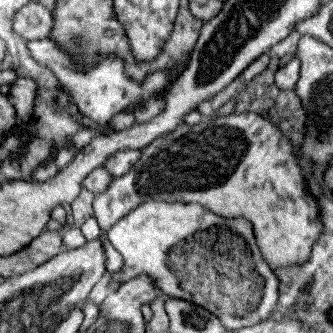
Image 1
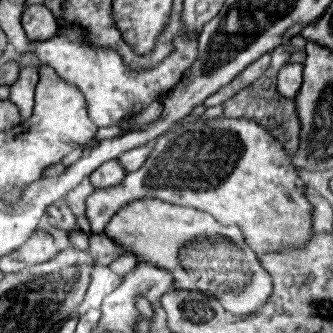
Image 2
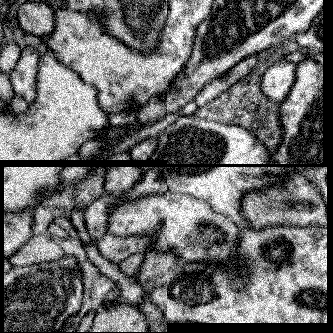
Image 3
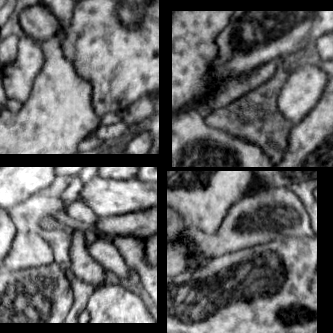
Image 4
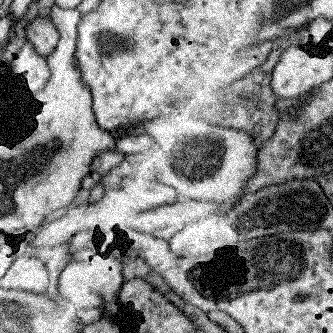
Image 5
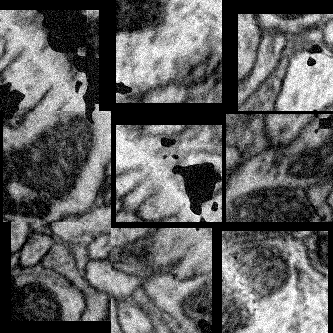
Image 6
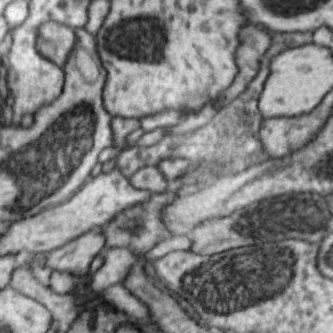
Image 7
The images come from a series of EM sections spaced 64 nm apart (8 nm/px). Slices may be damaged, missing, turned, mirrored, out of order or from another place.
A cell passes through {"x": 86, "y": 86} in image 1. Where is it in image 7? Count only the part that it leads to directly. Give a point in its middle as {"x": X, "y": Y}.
{"x": 165, "y": 38}

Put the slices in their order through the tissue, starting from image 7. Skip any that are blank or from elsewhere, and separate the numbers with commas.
7, 6, 5, 4, 3, 2, 1

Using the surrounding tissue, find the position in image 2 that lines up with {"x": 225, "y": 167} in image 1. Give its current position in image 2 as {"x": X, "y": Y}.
{"x": 224, "y": 168}

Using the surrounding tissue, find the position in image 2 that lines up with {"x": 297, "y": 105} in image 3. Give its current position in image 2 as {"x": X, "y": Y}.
{"x": 307, "y": 105}

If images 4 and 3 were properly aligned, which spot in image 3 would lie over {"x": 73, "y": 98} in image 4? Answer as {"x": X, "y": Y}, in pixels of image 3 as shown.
{"x": 83, "y": 96}

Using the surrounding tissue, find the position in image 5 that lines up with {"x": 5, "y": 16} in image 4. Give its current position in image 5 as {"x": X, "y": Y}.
{"x": 6, "y": 23}

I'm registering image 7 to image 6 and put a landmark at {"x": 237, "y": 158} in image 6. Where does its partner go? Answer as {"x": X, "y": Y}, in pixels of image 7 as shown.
{"x": 242, "y": 165}

